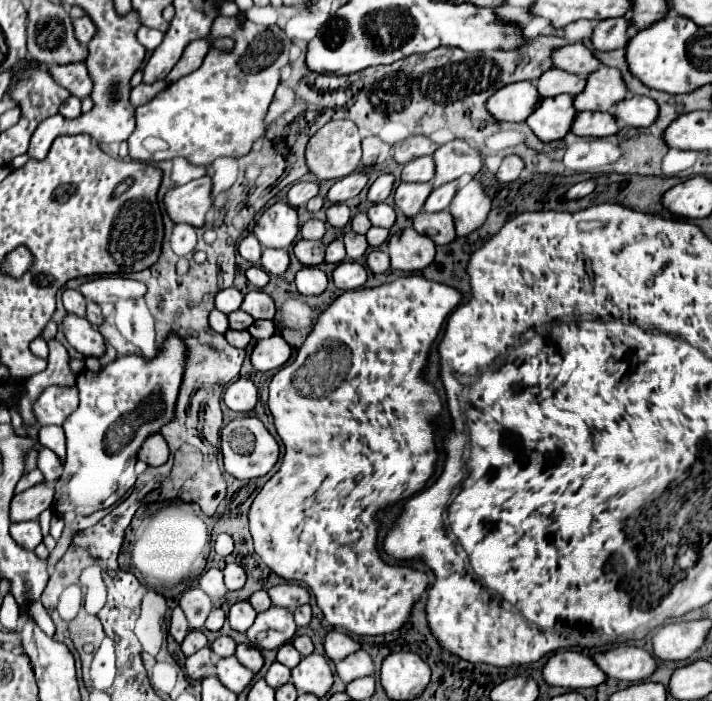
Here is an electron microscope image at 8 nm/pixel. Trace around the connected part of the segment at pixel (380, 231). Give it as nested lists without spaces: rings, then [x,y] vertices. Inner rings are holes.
[[[370,228],[368,230],[368,234],[366,234],[366,238],[368,238],[368,244],[370,246],[374,246],[374,248],[378,248],[378,246],[382,246],[386,240],[388,240],[388,230],[386,228]]]

